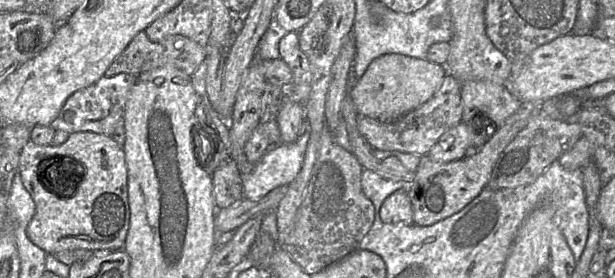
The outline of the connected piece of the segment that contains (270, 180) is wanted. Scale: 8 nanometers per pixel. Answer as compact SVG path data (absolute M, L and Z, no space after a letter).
M305 116L305 120L308 124L308 128L306 130L306 132L300 136L297 141L293 142L293 143L282 143L278 146L273 146L273 147L270 147L270 149L265 153L265 155L257 162L255 163L254 165L250 165L246 162L246 156L245 156L245 163L244 163L244 166L241 167L241 179L242 179L242 182L243 182L243 197L248 199L248 200L253 200L253 201L259 201L261 200L263 197L265 197L268 193L270 193L273 189L279 187L279 186L283 186L283 185L289 185L294 179L295 177L299 174L301 168L302 168L302 165L303 165L303 162L304 162L304 158L305 158L305 154L306 154L306 149L307 149L307 145L308 145L308 141L310 139L310 134L311 134L311 131L310 131L310 126L309 126L309 123L306 119L306 116Z

